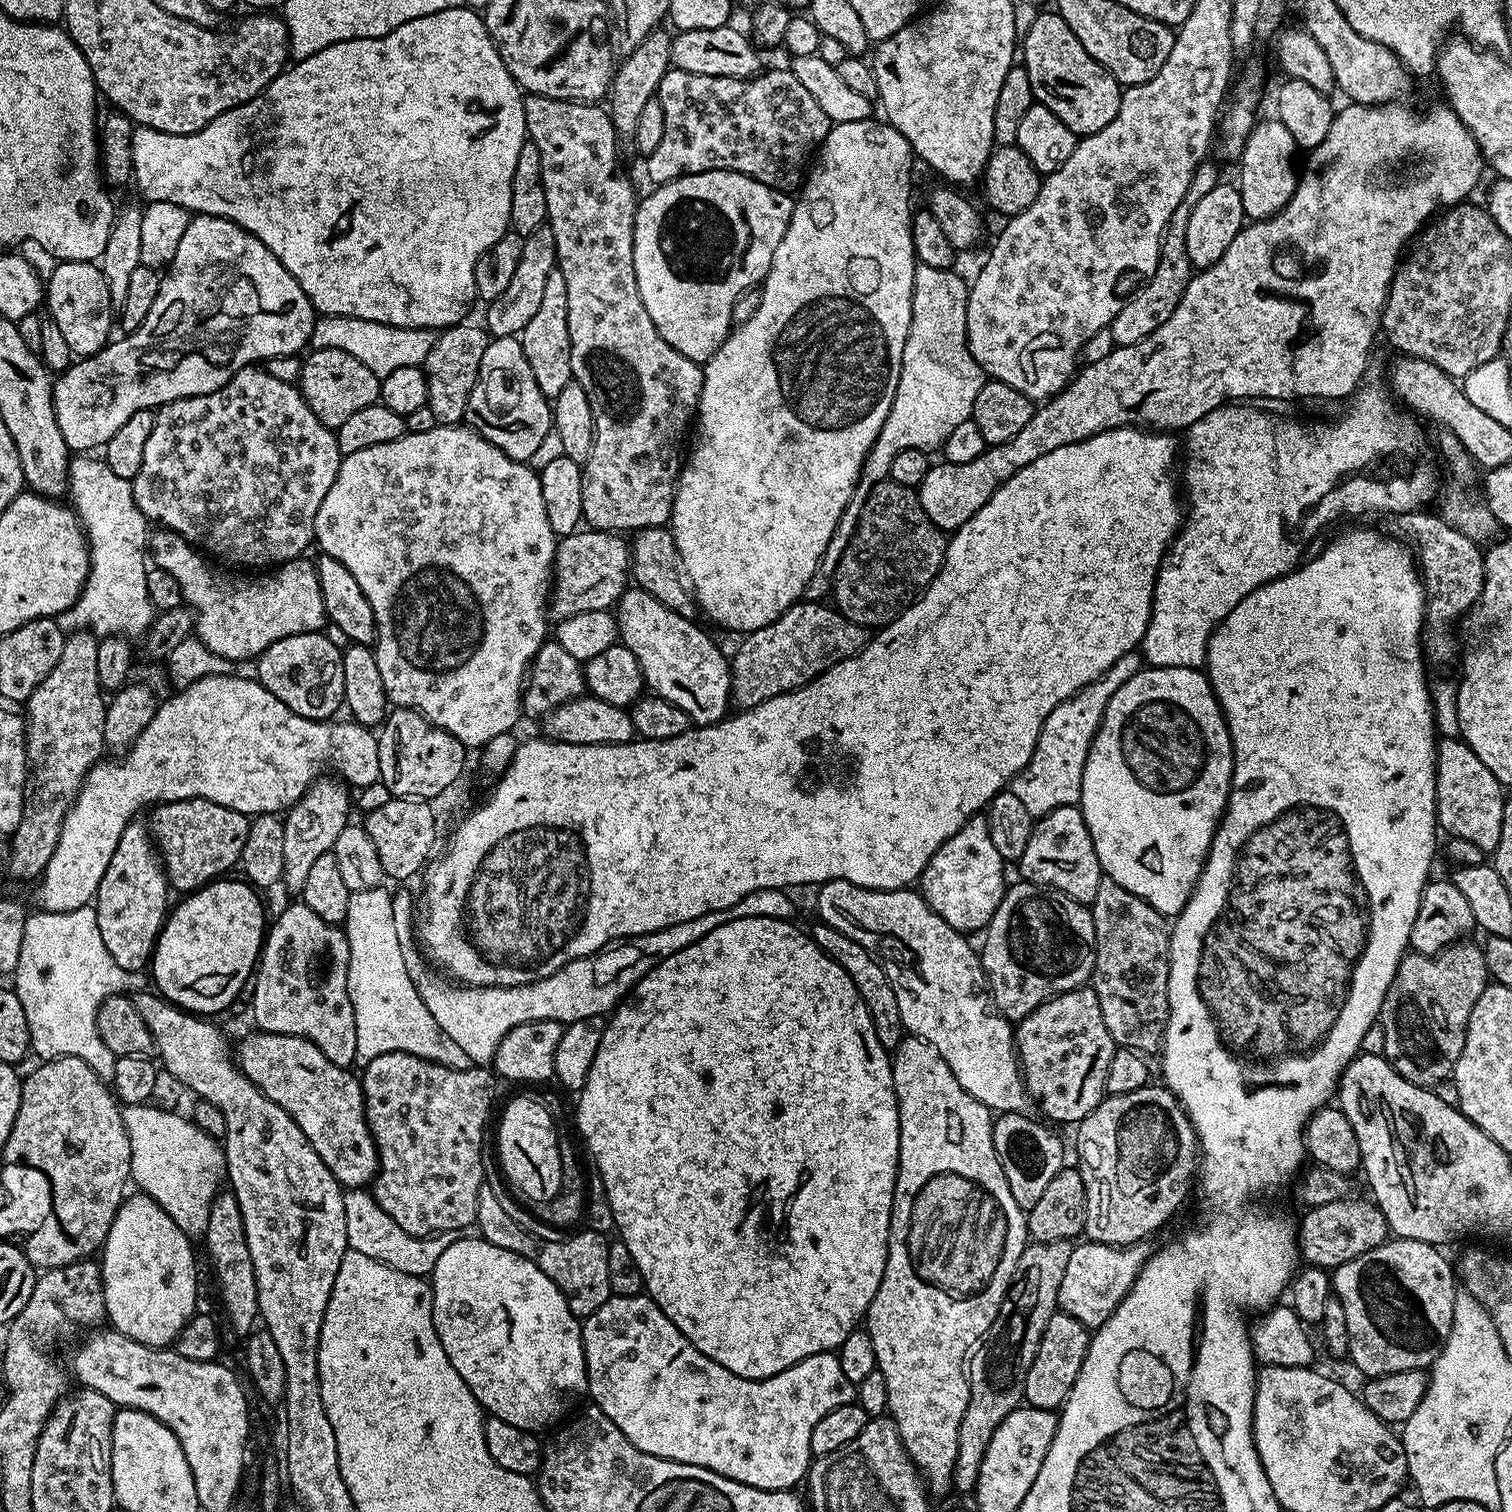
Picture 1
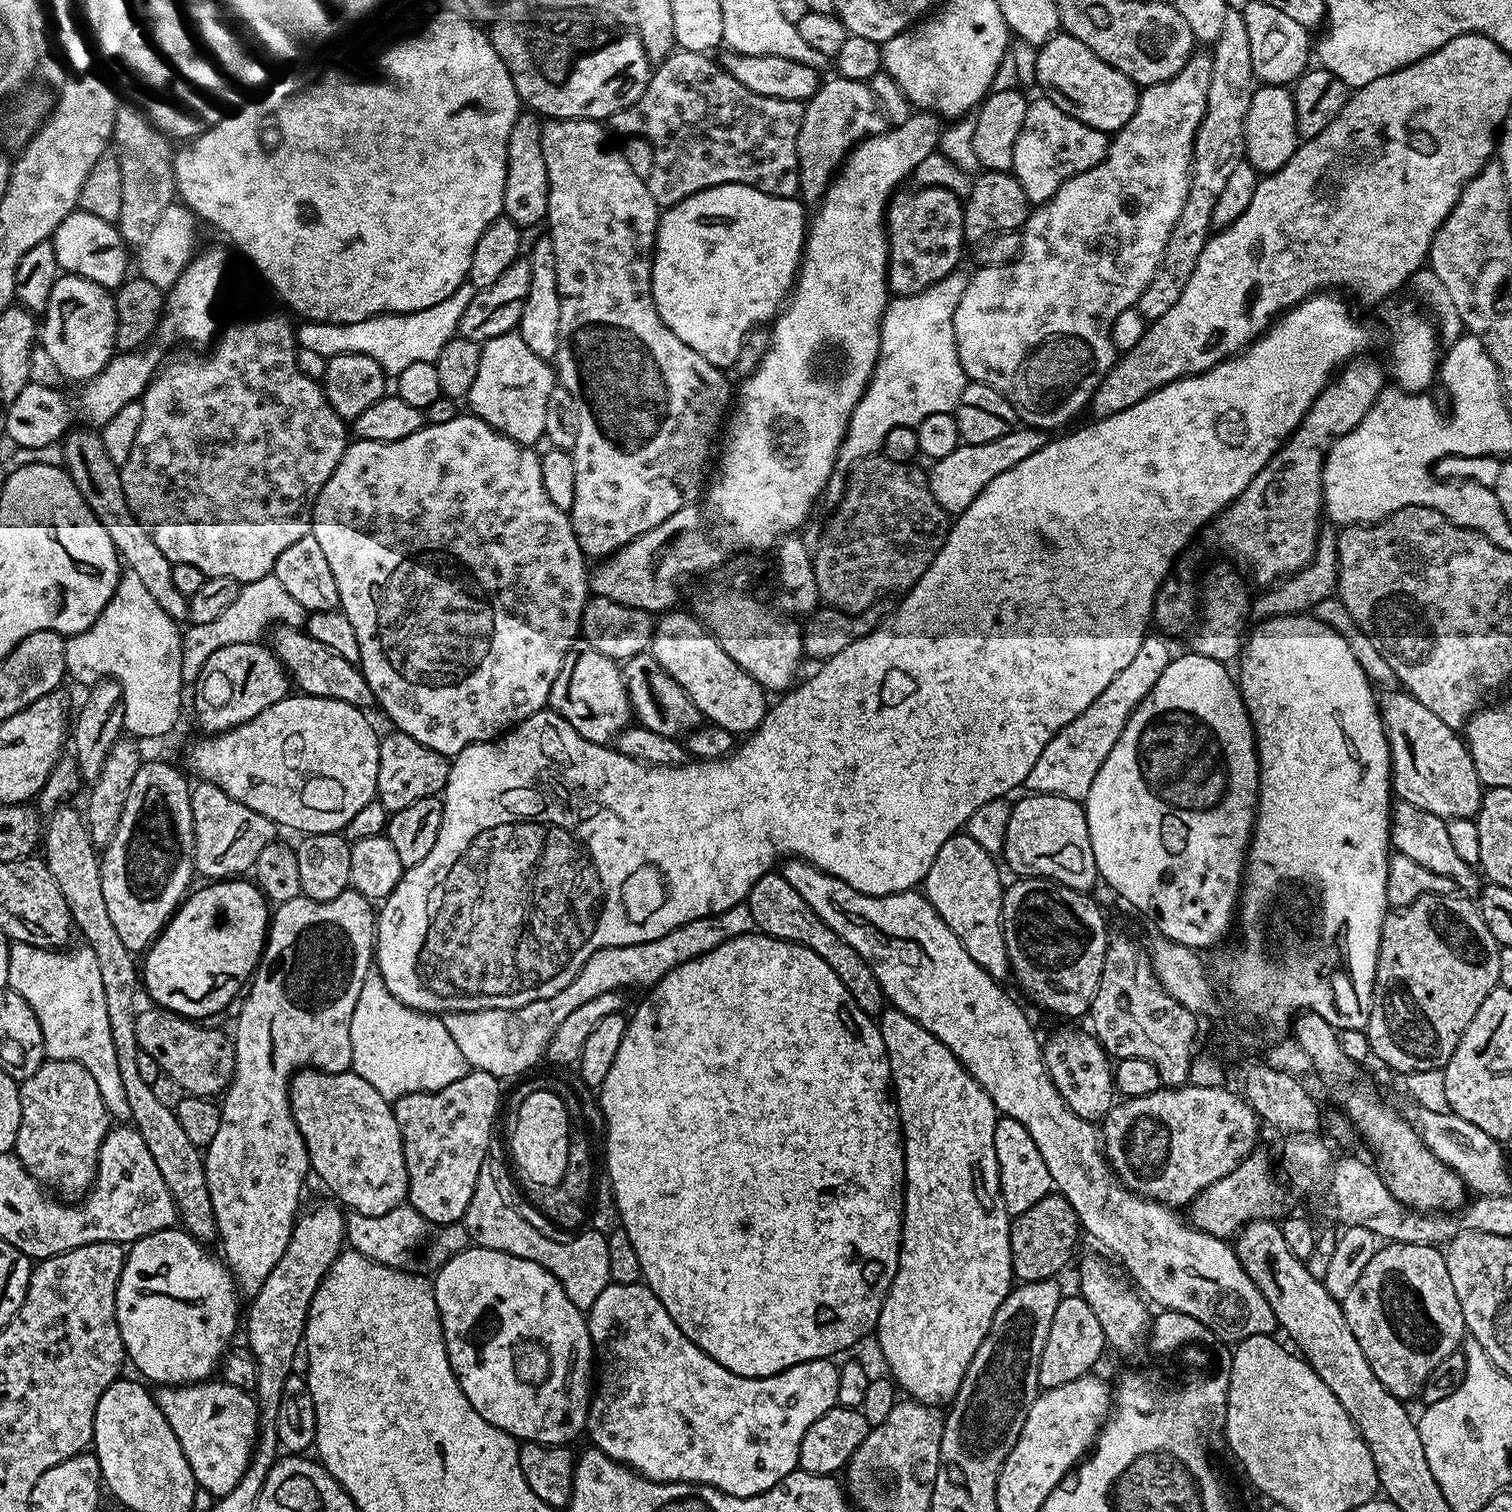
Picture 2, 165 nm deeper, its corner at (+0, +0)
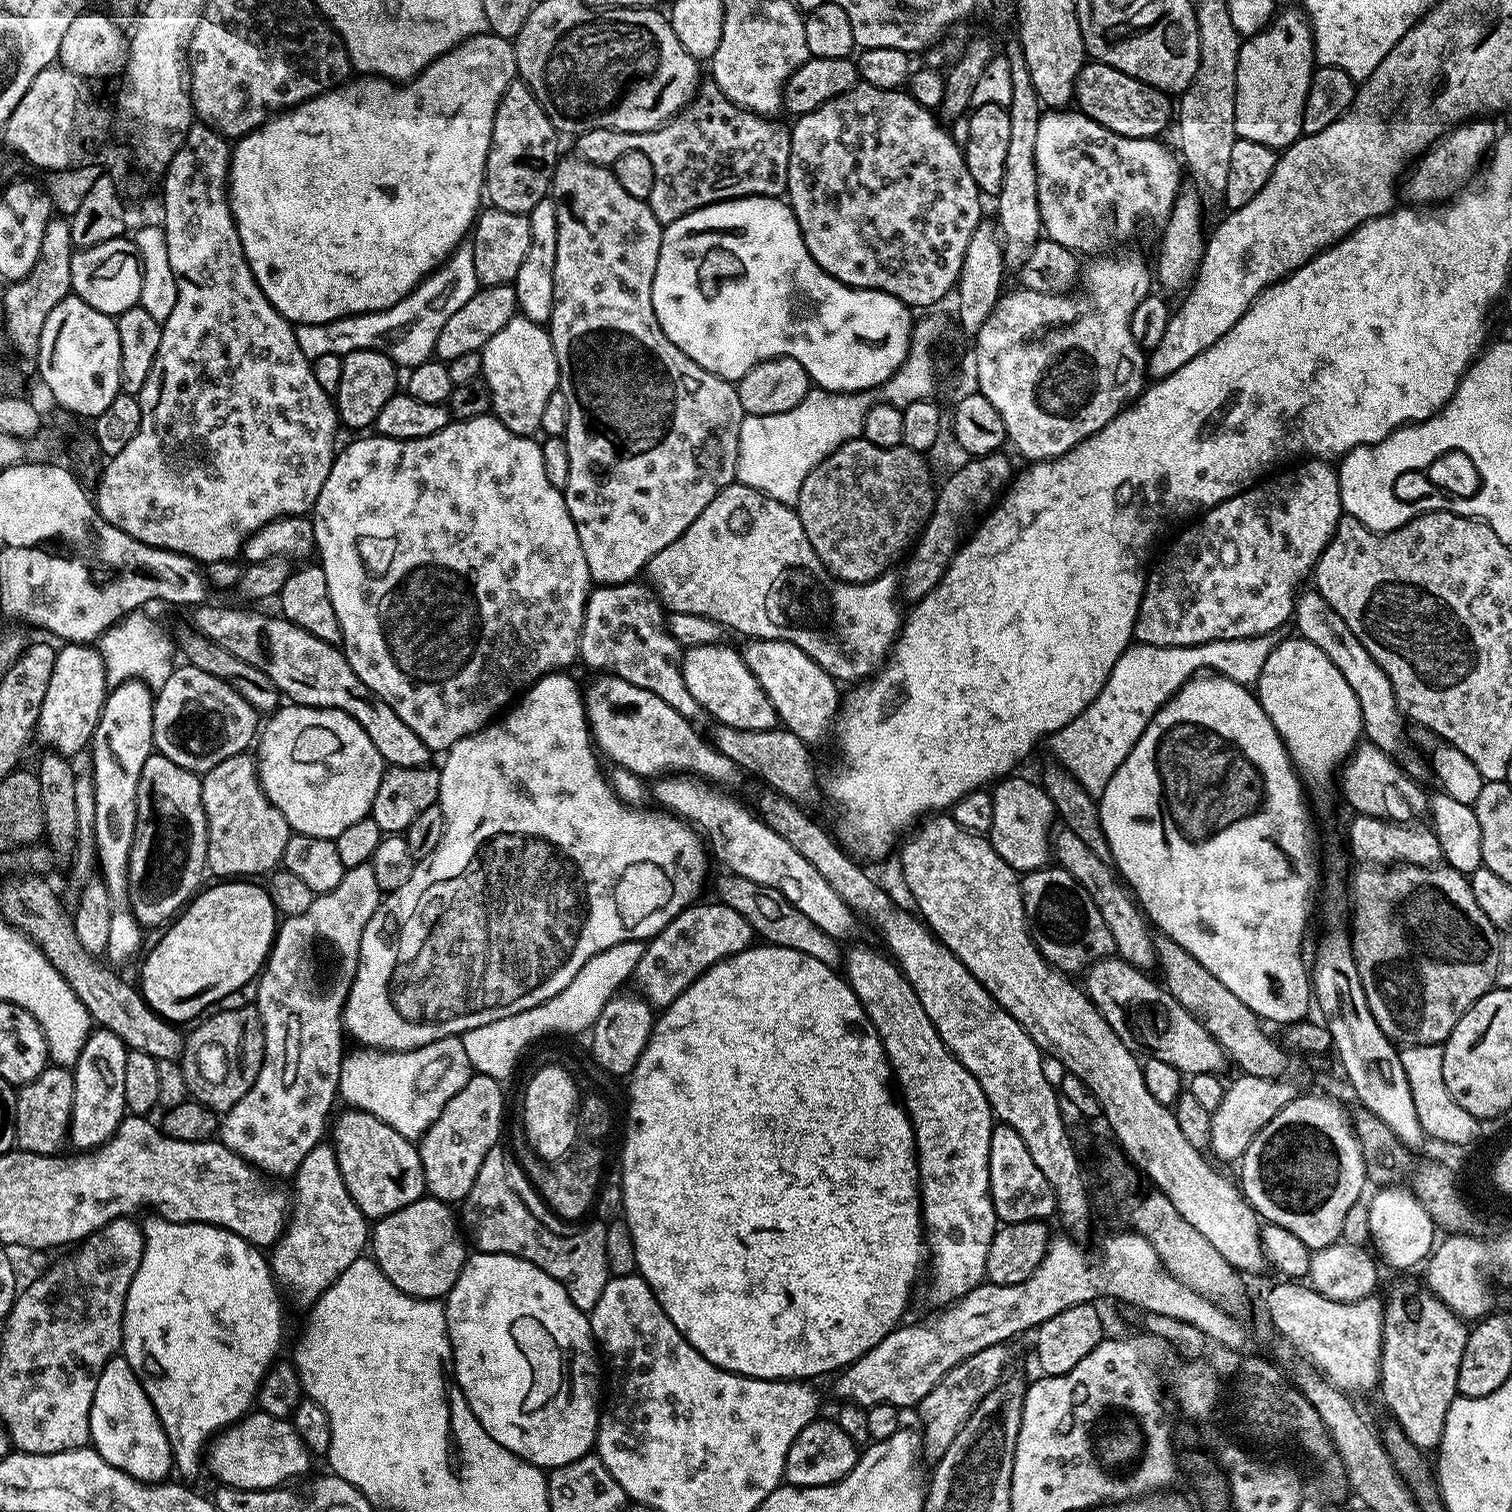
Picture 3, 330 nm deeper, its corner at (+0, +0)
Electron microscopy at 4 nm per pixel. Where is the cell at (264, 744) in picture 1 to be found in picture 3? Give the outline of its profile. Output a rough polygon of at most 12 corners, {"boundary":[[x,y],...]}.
{"boundary":[[291,702],[254,759],[289,829],[335,840],[386,771],[350,714]]}

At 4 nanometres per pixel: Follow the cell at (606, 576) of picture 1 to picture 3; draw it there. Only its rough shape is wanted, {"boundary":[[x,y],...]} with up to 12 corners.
{"boundary":[[726,485],[646,580],[669,613],[884,667],[895,575],[836,579],[789,505]]}

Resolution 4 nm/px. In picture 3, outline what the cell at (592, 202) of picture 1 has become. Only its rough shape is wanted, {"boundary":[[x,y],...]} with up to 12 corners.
{"boundary":[[557,159],[566,510],[627,584],[736,480],[738,390],[658,326],[662,226]]}

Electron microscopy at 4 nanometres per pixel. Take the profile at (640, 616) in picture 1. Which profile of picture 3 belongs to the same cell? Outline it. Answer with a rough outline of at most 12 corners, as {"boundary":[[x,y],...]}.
{"boundary":[[721,642],[683,653],[686,690],[713,721],[777,727],[743,655]]}

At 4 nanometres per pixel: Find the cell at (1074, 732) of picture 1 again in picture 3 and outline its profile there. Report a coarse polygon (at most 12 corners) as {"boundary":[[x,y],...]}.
{"boundary":[[1287,627],[1194,646],[1133,642],[1050,743],[1099,798],[1200,673],[1259,685]]}

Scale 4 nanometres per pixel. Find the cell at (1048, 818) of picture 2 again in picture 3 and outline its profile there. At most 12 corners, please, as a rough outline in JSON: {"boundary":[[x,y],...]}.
{"boundary":[[1009,775],[991,789],[990,843],[1017,873],[1050,860],[1043,787]]}

